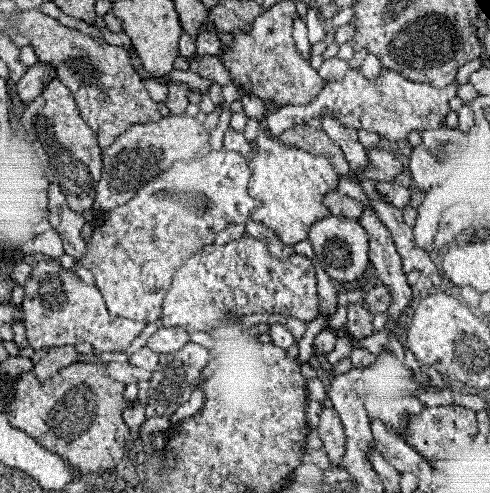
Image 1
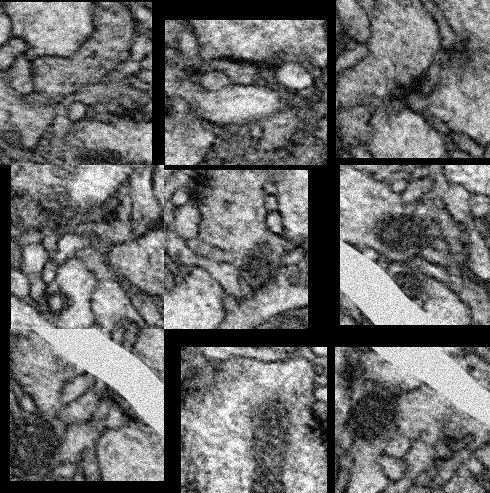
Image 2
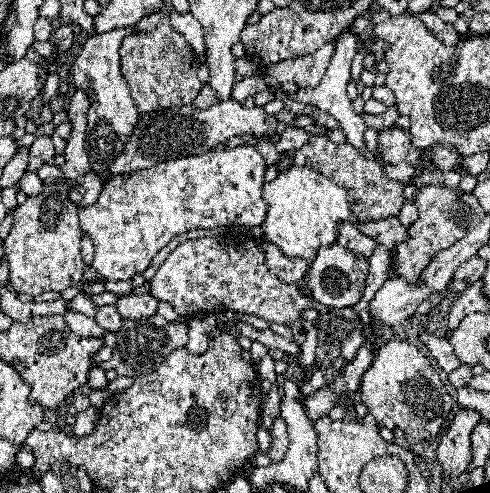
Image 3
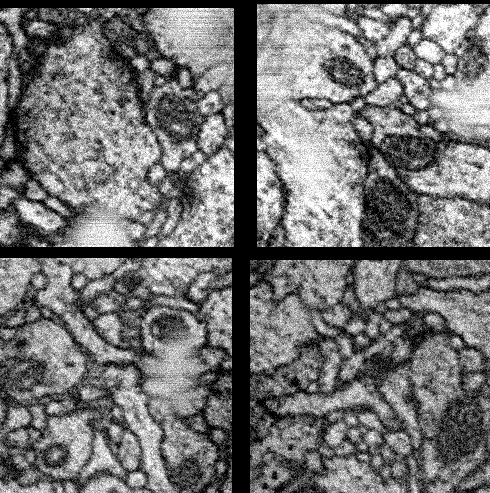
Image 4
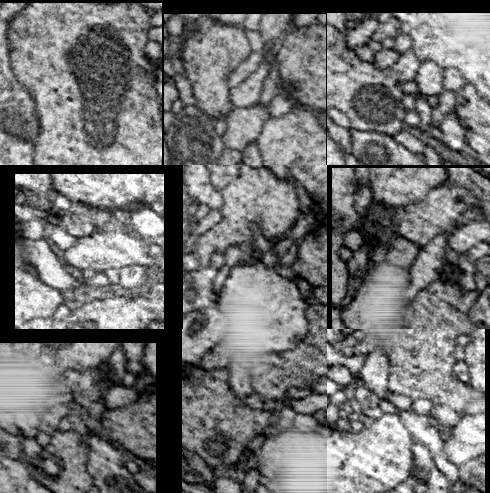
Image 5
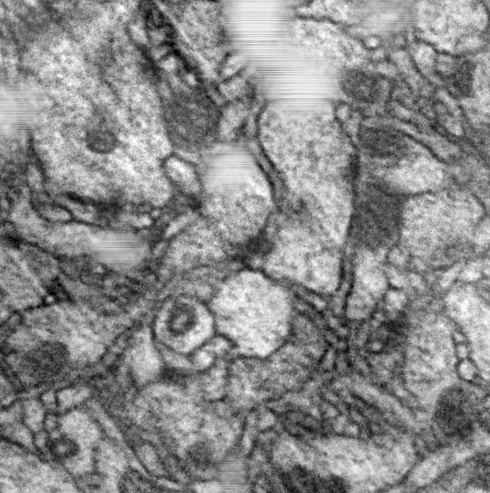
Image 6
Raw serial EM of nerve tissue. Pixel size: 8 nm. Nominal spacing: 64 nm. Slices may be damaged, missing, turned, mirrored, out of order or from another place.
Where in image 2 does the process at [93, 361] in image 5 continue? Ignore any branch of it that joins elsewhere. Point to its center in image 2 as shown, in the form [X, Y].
[53, 183]

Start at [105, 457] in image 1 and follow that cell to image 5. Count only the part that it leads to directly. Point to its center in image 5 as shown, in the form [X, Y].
[210, 51]

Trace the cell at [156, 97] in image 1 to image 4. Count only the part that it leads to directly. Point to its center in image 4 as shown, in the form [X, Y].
[483, 284]

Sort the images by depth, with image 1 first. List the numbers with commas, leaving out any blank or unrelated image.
1, 4, 3, 6, 2, 5

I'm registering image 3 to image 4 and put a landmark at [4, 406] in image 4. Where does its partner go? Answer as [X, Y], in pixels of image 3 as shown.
[464, 408]

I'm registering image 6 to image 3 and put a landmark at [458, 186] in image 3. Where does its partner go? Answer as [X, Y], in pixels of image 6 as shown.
[227, 467]

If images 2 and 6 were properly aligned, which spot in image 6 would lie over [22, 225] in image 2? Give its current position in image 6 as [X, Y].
[19, 381]

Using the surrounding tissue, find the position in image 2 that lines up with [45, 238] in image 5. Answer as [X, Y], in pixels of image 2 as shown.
[185, 96]

